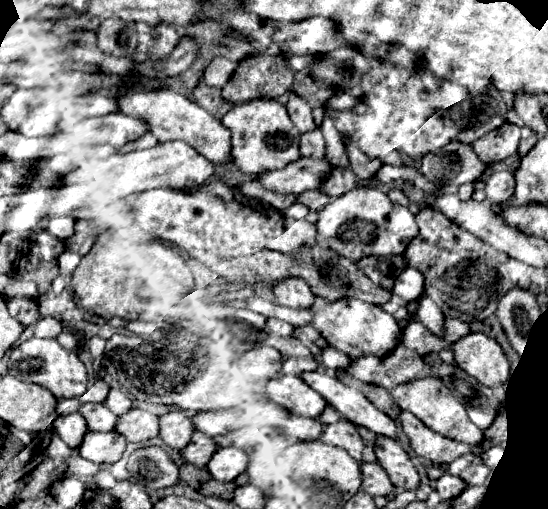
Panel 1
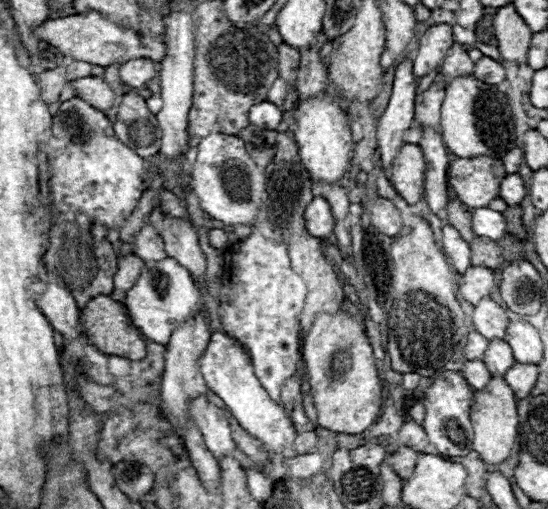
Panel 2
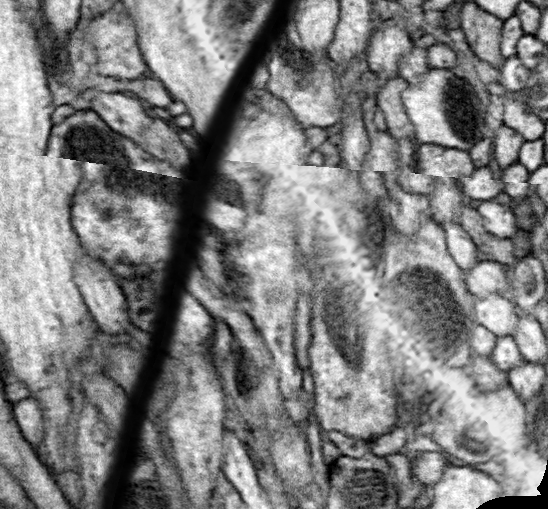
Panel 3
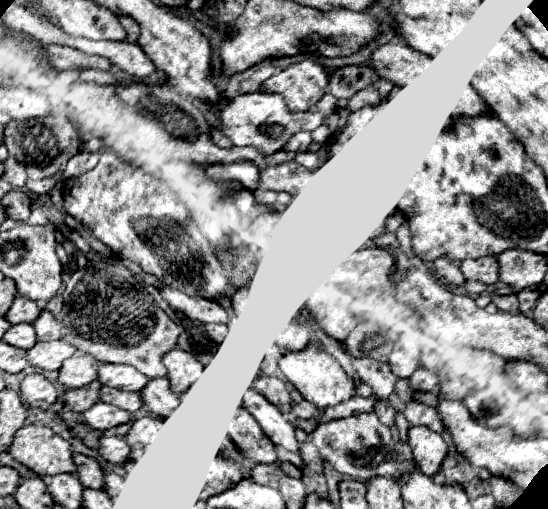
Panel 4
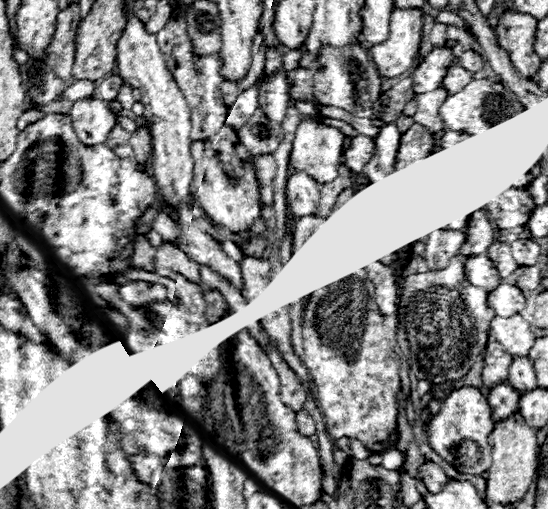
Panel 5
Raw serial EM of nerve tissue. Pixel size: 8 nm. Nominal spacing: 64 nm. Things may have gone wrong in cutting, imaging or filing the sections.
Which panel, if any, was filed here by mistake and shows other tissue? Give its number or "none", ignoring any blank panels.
none

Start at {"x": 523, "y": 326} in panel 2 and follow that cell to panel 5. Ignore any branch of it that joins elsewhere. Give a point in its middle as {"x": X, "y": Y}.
{"x": 545, "y": 356}

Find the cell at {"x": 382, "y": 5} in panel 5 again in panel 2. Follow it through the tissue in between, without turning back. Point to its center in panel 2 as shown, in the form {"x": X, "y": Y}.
{"x": 354, "y": 66}

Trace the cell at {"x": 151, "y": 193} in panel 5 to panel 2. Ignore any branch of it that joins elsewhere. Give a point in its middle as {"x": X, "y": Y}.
{"x": 91, "y": 170}

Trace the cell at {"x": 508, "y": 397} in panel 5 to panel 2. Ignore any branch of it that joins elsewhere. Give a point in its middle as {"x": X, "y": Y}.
{"x": 474, "y": 370}

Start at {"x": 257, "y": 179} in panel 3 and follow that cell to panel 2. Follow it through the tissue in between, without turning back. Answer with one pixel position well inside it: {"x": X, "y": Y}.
{"x": 229, "y": 183}

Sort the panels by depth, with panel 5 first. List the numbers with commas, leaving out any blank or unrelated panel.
5, 4, 3, 1, 2

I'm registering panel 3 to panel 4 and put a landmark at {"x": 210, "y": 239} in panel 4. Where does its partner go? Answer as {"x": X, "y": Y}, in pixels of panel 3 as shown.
{"x": 312, "y": 286}

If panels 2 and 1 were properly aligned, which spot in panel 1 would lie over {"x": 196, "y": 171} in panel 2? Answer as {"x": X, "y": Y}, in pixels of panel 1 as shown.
{"x": 388, "y": 200}

